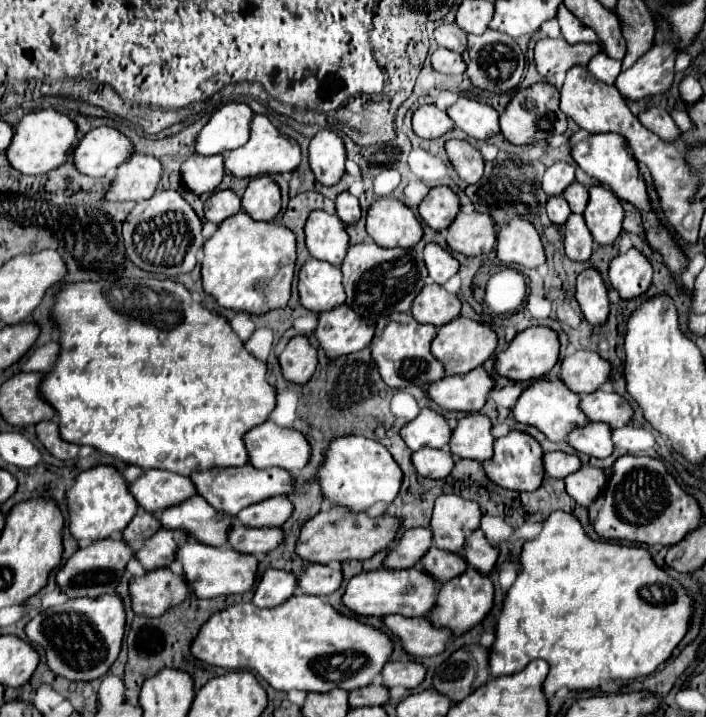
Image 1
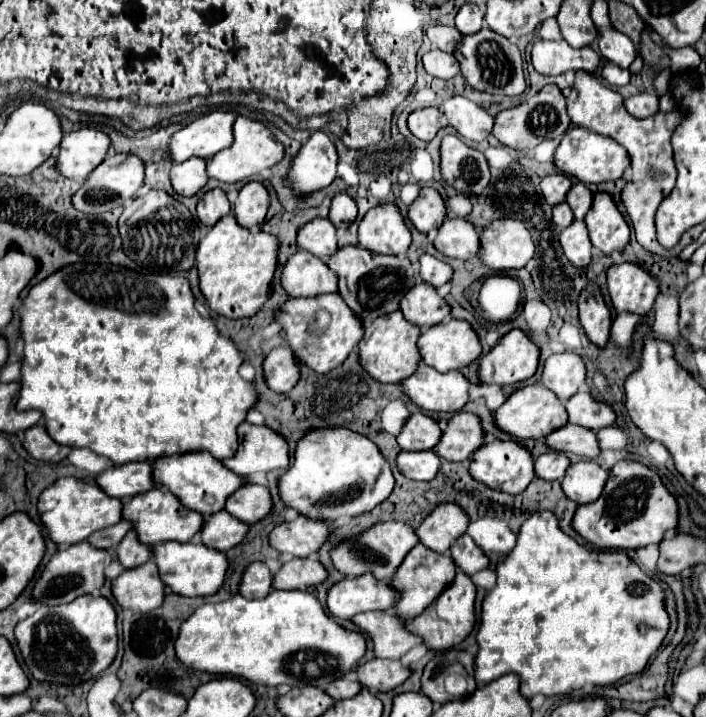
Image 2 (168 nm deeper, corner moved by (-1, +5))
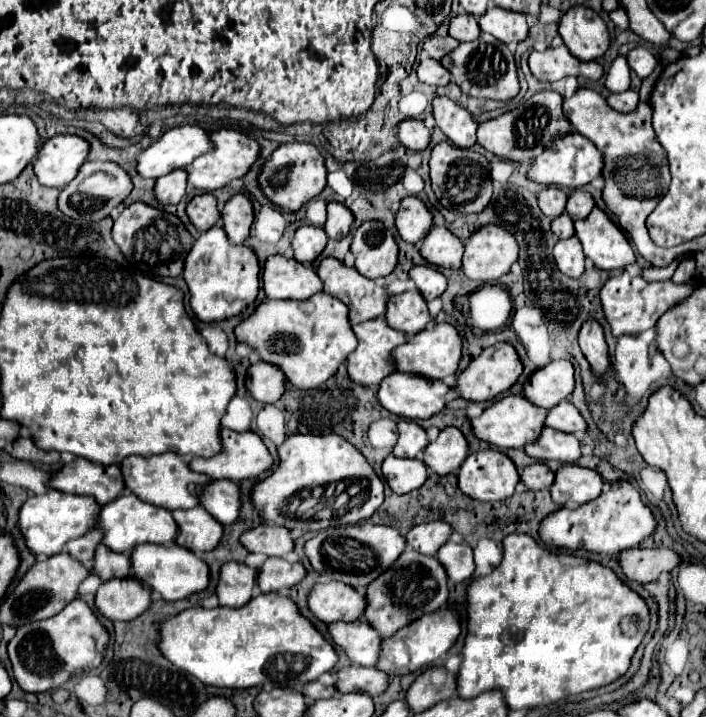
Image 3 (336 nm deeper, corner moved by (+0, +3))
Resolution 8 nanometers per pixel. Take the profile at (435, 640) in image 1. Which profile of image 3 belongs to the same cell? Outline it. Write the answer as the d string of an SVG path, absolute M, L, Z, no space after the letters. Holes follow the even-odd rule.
M357 619L353 623L329 623L329 635L333 645L341 647L351 663L361 667L373 667L379 657L381 639L379 633L365 621Z

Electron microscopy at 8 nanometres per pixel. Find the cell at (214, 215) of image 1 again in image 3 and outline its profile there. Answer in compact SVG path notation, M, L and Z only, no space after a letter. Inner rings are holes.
M203 193L193 197L187 203L187 217L189 221L197 227L197 231L205 233L207 229L211 229L217 221L219 221L219 209L217 209L217 199L211 193Z

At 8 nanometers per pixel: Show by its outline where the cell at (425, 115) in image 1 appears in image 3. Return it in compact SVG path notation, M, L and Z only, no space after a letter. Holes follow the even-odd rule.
M407 119L407 121L401 121L397 127L399 127L397 139L399 139L399 143L403 147L407 147L411 151L423 151L423 149L427 149L429 139L431 139L431 131L423 125L423 121Z

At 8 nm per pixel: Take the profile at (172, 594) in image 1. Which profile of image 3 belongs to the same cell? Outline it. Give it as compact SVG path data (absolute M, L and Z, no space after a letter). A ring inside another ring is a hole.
M135 577L101 583L95 593L95 607L111 621L131 621L151 605L151 589Z

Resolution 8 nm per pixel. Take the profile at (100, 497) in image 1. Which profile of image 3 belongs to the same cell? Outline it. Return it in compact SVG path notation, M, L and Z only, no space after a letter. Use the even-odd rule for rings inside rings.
M47 491L45 495L29 497L21 505L17 523L19 523L19 529L21 529L21 535L25 539L27 549L35 557L39 557L39 555L51 557L51 555L57 555L57 553L65 551L67 541L79 539L79 537L83 537L83 533L93 529L91 525L95 525L95 513L99 513L99 509L101 507L91 497Z

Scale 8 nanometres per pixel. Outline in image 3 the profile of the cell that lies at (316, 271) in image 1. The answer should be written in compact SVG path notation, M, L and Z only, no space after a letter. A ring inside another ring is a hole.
M285 255L269 257L261 279L267 299L305 299L323 291L323 283L313 267Z

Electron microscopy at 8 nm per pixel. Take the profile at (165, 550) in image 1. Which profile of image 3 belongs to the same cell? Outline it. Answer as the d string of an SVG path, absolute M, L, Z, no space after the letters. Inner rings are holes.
M105 545L95 549L91 573L101 577L101 581L109 581L113 577L129 577L129 557L113 553Z

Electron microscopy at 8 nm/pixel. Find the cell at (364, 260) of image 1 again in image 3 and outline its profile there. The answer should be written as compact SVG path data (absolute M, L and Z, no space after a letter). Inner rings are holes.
M323 259L317 267L317 275L323 281L323 291L349 307L351 325L381 317L385 313L385 289L375 281L361 277L353 267L345 267L339 259Z

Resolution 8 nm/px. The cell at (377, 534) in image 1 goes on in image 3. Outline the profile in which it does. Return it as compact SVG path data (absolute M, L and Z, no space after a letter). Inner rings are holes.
M259 525L255 529L245 531L239 537L239 543L249 553L263 553L263 555L277 555L283 557L293 551L293 537L287 529L273 527L273 525Z

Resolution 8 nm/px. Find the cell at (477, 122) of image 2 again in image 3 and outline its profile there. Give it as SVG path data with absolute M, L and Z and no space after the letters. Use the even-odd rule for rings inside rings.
M449 97L433 99L433 117L437 127L445 133L445 137L459 149L469 149L475 145L477 123L469 117L467 109Z

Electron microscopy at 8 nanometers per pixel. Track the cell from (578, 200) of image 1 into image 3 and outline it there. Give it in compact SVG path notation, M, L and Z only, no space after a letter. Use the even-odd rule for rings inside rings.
M575 191L575 193L569 195L569 201L567 201L567 215L577 221L577 219L587 217L593 207L595 207L595 203L593 203L593 199L591 199L589 193L585 193L585 191Z

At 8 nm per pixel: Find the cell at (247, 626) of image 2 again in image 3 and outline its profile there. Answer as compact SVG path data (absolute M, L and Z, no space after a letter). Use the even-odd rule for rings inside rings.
M259 593L247 605L239 609L231 607L215 607L201 609L191 607L177 613L171 619L163 619L159 623L159 651L161 655L173 663L177 669L191 673L203 685L211 687L227 687L227 689L247 689L247 687L293 687L315 681L321 673L327 673L335 663L337 655L331 643L327 643L319 631L299 613L297 605L277 593Z

